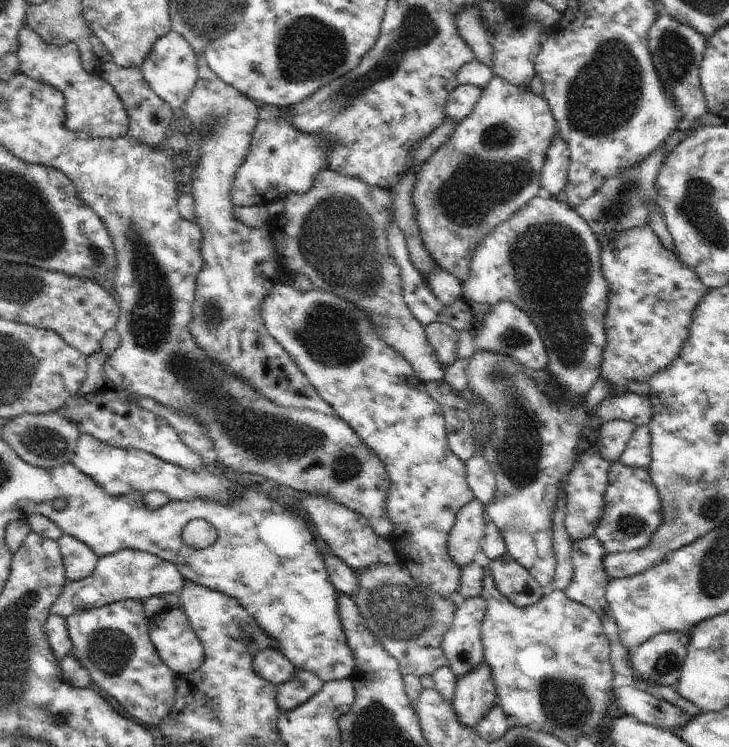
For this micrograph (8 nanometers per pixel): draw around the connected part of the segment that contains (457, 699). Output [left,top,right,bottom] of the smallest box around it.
[451,659,496,729]

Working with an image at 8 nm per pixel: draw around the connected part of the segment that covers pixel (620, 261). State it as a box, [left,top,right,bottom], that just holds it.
[599,224,712,399]

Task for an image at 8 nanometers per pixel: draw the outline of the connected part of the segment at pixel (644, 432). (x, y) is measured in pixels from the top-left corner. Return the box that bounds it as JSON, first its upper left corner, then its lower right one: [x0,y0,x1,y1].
[618,425,651,469]

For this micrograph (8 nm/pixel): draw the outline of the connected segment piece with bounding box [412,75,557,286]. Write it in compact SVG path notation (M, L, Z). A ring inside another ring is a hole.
M494 75L480 100L454 130L452 136L421 164L412 193L416 222L430 256L437 266L462 283L471 275L471 259L483 240L533 198L541 196L541 174L547 150L557 131L557 122L547 100L535 95L529 86L510 84Z

